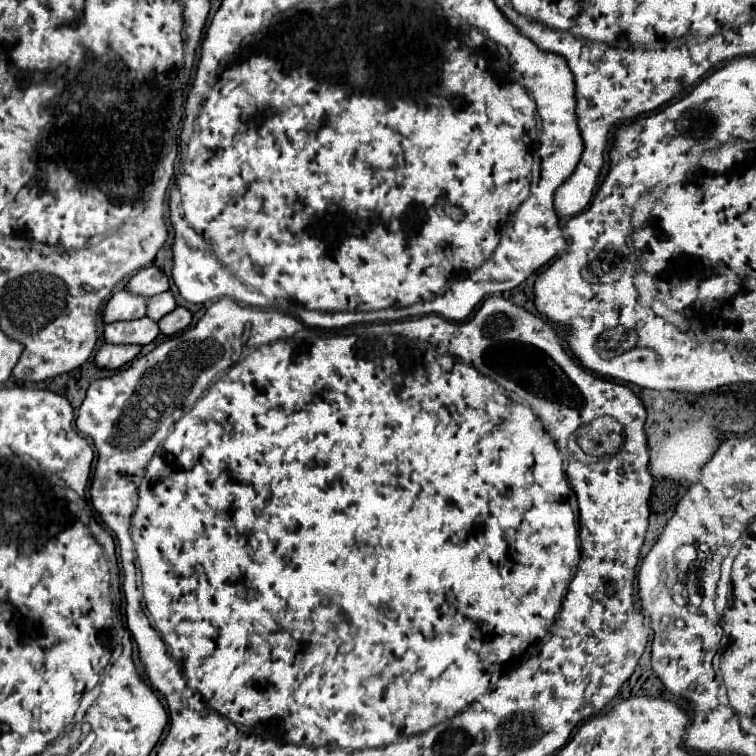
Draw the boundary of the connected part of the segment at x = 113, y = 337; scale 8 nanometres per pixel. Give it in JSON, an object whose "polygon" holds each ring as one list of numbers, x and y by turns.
{"polygon":[[149,317,105,325,103,339,113,345,147,345,159,335,159,325]]}

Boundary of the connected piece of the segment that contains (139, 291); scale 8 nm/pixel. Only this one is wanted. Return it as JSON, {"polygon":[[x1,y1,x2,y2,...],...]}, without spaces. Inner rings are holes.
{"polygon":[[147,267,147,269,141,269,137,271,125,285,125,289,129,293,135,293,135,295,141,295,141,297,153,297,153,295,159,295,163,291,169,289,169,279,157,269,157,267]]}

